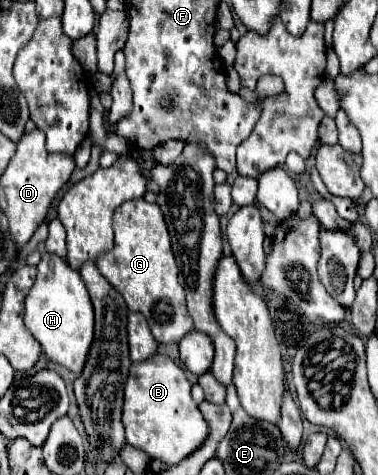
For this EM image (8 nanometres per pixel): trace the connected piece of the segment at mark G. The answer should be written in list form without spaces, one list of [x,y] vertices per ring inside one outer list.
[[[132,199],[114,211],[112,227],[114,247],[97,258],[96,266],[112,287],[122,293],[128,309],[146,317],[158,343],[178,343],[194,325],[186,311],[184,289],[178,281],[178,265],[160,207],[144,199]]]

